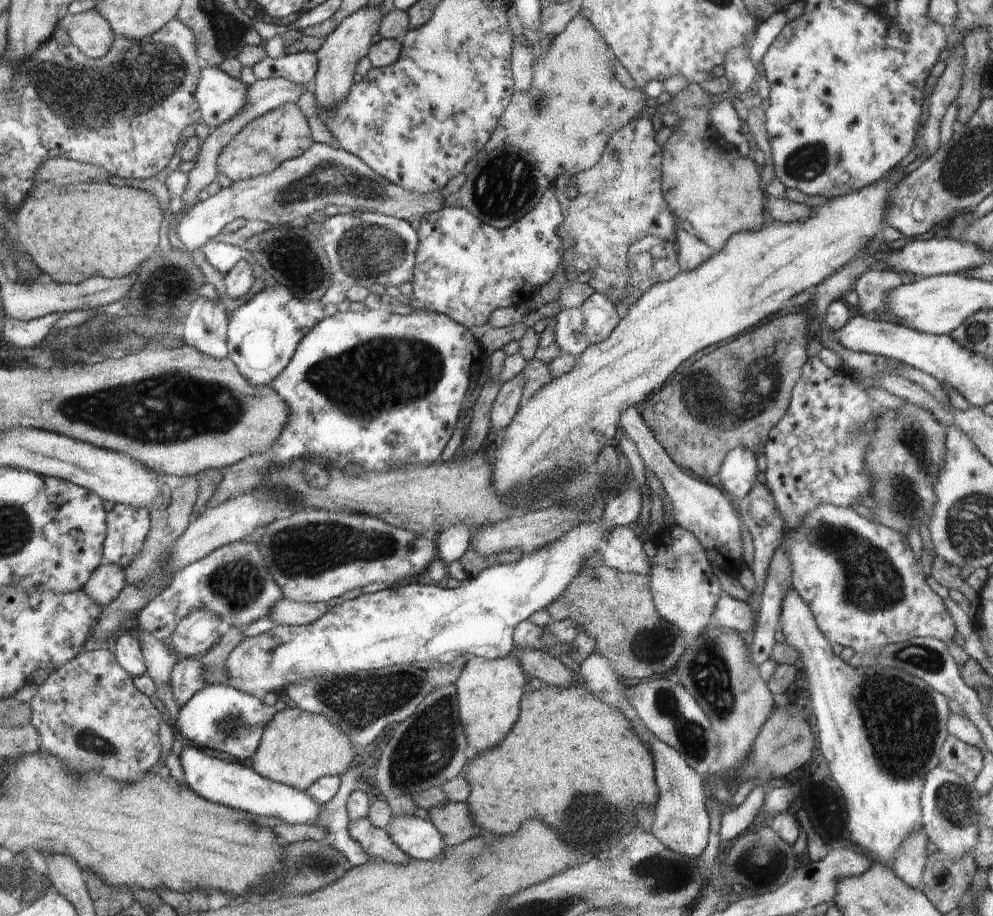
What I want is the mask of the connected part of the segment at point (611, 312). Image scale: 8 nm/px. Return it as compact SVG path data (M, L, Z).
M594 291L581 307L585 316L584 336L591 344L606 340L620 322L615 303L598 291Z

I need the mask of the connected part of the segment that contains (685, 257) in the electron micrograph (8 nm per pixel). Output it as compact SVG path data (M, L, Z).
M674 214L673 219L677 222L675 236L680 270L681 272L694 270L698 265L706 262L715 250L701 241L693 232L685 231Z

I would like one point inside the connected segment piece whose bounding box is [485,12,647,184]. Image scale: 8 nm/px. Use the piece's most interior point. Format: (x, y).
(565, 120)

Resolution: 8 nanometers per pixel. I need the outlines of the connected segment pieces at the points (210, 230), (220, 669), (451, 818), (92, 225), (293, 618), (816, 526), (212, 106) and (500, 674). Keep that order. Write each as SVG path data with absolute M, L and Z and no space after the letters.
M314 143L310 149L307 149L306 153L284 161L272 173L244 181L232 181L230 186L222 187L213 196L204 195L200 202L187 210L184 216L178 220L177 235L182 242L182 246L184 246L183 249L192 252L198 248L202 249L202 246L214 239L217 234L224 233L226 226L236 218L242 217L247 221L264 220L273 225L286 225L289 222L299 224L310 214L325 209L329 204L334 204L334 206L346 211L370 210L389 217L408 220L408 218L414 218L414 216L424 217L427 214L439 211L446 205L446 199L440 191L425 193L408 191L403 186L398 186L386 180L382 175L374 172L363 159L342 147L334 148L327 143Z
M231 626L212 648L200 656L205 666L204 678L207 684L227 684L226 659L232 649L236 648L236 645L244 638L241 628Z
M446 801L429 810L428 820L435 823L446 844L457 845L471 836L480 835L483 831L477 827L469 814L469 806L465 802Z
M51 182L34 184L15 212L14 230L19 248L30 262L57 283L78 284L90 277L119 279L134 273L158 248L162 206L152 193L111 183L76 183L56 187Z
M283 597L270 612L275 625L309 625L316 622L330 607L326 603L303 603Z
M825 504L817 506L813 511L810 511L802 519L796 528L788 527L785 522L785 536L784 543L787 546L787 553L789 554L789 560L792 565L792 586L796 591L796 594L800 595L804 602L809 606L809 609L813 612L816 624L820 627L822 634L828 639L830 644L840 644L844 648L852 648L854 654L860 656L862 653L875 653L878 649L881 649L885 644L901 643L902 641L908 641L914 637L932 637L946 643L949 653L956 661L956 664L961 667L962 664L968 660L969 655L958 644L954 643L954 636L956 636L956 627L948 608L944 605L944 599L938 594L934 593L934 590L928 585L926 581L927 575L922 569L922 563L916 559L914 552L910 547L910 543L907 542L907 537L903 534L897 533L895 530L891 530L890 527L881 525L878 521L874 522L868 520L856 513L854 509L840 508L833 504Z
M220 68L201 70L196 96L209 128L231 121L247 105L247 88Z
M508 654L499 659L469 656L454 684L460 702L459 717L467 738L469 757L472 752L484 752L496 746L510 732L518 720L520 698L525 693L524 684L526 676L514 656Z

